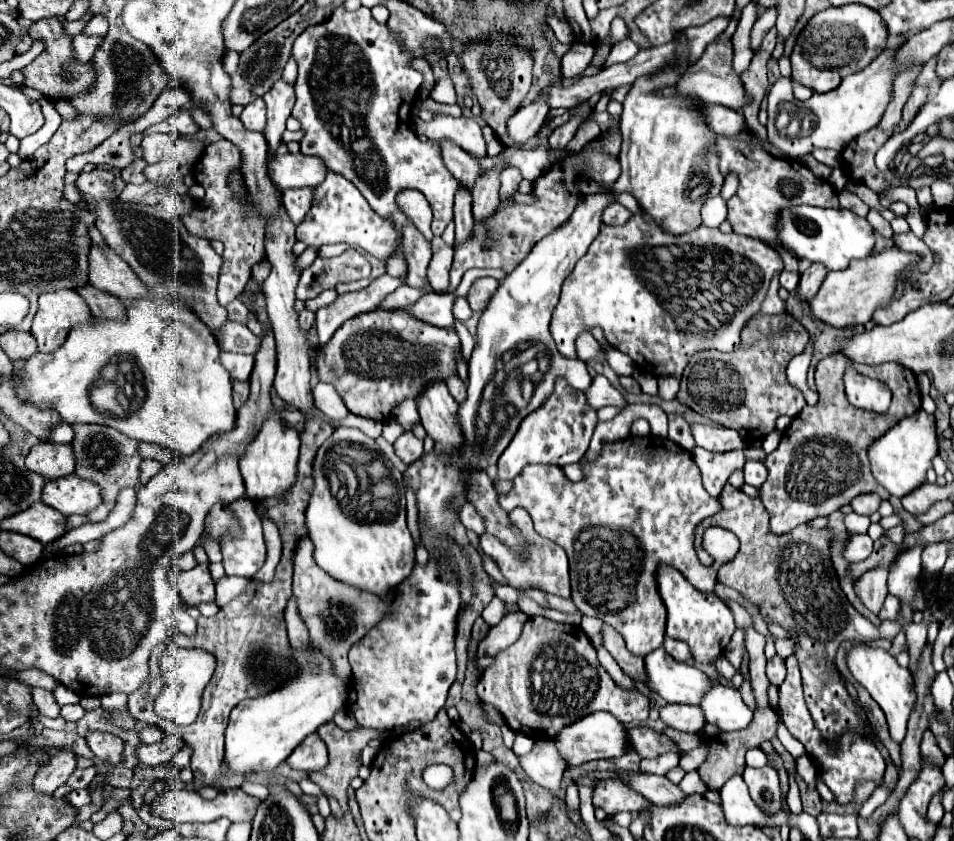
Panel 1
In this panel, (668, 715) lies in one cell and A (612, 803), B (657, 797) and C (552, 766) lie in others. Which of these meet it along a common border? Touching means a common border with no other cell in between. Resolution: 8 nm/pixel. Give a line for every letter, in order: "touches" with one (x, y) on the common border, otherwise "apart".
A: apart
B: apart
C: apart

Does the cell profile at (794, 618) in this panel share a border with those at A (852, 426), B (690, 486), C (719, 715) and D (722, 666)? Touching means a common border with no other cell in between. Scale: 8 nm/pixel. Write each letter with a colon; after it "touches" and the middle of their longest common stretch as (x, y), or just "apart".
A: touches (770, 523)
B: touches (695, 530)
C: apart
D: apart

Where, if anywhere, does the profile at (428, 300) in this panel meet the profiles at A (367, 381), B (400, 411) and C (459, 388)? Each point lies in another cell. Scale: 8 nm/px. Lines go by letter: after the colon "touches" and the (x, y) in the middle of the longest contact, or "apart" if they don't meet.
A: touches (426, 321)
B: apart
C: apart

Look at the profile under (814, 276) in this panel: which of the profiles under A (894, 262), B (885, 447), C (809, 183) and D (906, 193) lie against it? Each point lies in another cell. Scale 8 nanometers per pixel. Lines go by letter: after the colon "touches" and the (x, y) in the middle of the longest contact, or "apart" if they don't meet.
A: touches (819, 288)
B: apart
C: apart
D: apart

